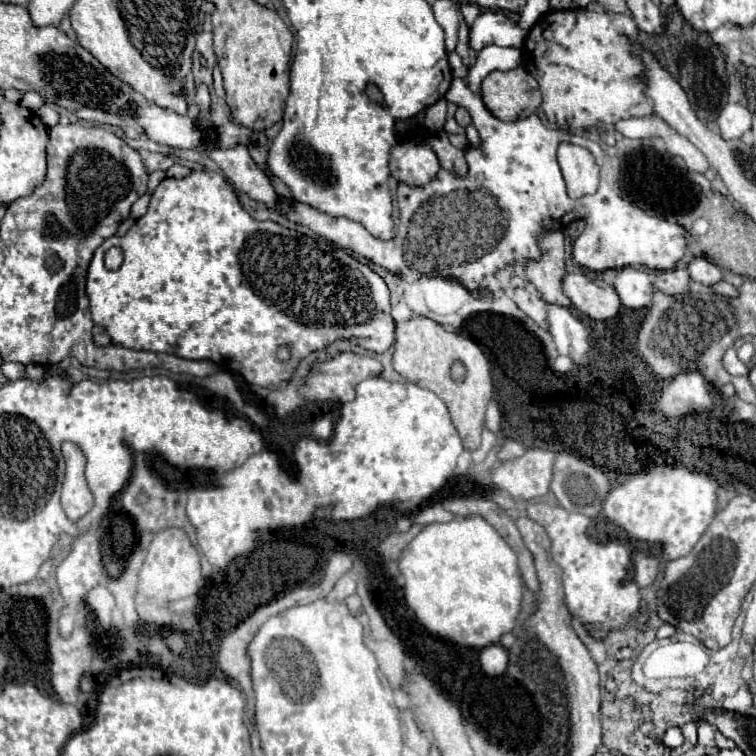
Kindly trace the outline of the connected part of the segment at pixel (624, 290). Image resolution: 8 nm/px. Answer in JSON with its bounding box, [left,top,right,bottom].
[614,268,656,308]

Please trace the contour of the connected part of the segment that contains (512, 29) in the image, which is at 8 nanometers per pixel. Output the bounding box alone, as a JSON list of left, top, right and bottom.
[468,12,528,52]

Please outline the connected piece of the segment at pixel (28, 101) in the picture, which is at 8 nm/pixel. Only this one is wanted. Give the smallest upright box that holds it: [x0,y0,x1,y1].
[20,92,44,112]

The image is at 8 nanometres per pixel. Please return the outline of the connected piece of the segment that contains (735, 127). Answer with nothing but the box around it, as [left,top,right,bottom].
[718,104,752,140]

